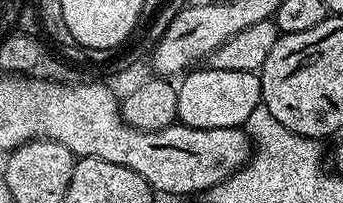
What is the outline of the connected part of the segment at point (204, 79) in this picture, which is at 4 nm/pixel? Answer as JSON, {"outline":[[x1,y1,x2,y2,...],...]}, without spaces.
{"outline":[[205,65,190,70,181,81,177,87,177,117,180,122,195,129,244,128,248,124,248,117,262,104,261,76,256,71,235,73,231,69,211,69]]}

